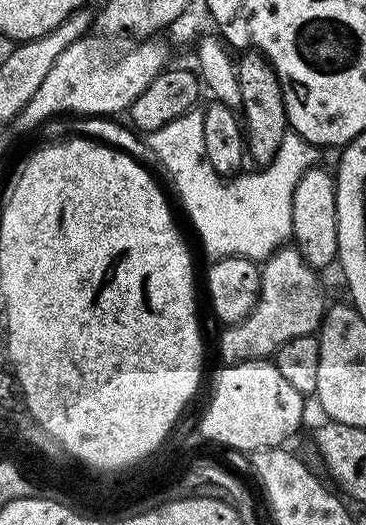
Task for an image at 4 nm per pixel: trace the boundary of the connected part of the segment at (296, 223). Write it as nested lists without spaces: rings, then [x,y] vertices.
[[[310,168],[301,173],[295,184],[289,207],[291,242],[312,270],[324,272],[338,261],[339,228],[337,227],[337,184],[332,173]]]

